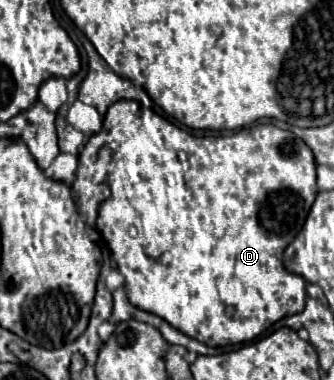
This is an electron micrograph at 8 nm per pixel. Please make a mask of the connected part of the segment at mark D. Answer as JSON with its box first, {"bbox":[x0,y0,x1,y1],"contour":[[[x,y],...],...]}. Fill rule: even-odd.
{"bbox":[72,100,318,346],"contour":[[[118,100],[108,108],[102,130],[88,138],[84,150],[78,156],[78,172],[72,184],[72,196],[82,216],[86,216],[86,212],[92,210],[88,208],[90,200],[96,200],[98,204],[96,230],[104,236],[120,274],[126,278],[128,300],[136,308],[164,318],[170,326],[174,326],[186,336],[200,340],[206,346],[230,346],[250,342],[280,318],[302,312],[306,304],[306,280],[298,274],[286,272],[286,268],[282,266],[282,252],[300,232],[316,194],[318,188],[316,188],[314,156],[310,148],[292,132],[280,130],[274,124],[252,124],[248,128],[234,132],[232,136],[192,136],[174,126],[172,122],[168,122],[166,118],[160,118],[150,108],[144,108],[142,104],[138,108],[136,100]]]}

